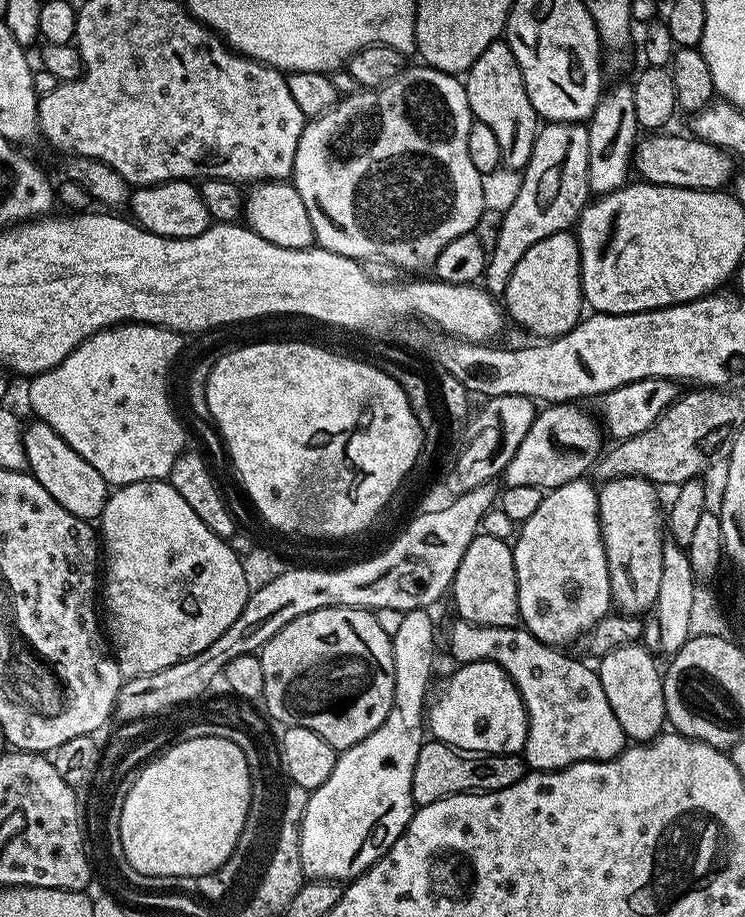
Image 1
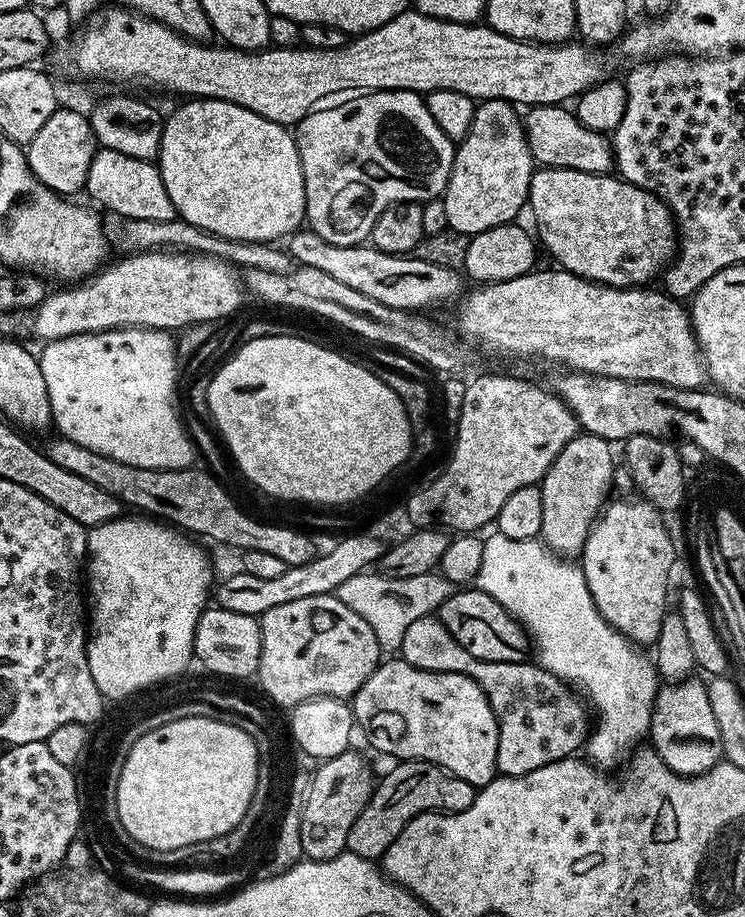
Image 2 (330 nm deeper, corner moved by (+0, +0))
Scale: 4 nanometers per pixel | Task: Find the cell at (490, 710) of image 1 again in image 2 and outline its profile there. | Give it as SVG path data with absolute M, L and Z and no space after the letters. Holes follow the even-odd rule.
M402 658L395 659L385 659L351 697L352 715L359 731L364 731L365 738L378 751L397 756L397 761L425 760L462 778L462 782L470 782L478 790L485 788L498 775L498 722L482 686L461 672L431 672L410 666Z

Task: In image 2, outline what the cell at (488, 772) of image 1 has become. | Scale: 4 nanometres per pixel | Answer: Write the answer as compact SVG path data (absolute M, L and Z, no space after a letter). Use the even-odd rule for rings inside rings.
M406 760L395 766L397 768L385 774L381 784L379 781L373 787L362 814L358 814L354 826L350 826L347 851L363 860L379 861L386 854L390 842L394 842L405 826L423 812L465 812L478 791L470 782L462 782L462 778L425 760Z

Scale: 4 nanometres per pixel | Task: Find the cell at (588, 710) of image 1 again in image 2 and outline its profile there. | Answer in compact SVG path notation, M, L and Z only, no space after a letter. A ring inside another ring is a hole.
M435 615L418 618L406 627L405 636L399 648L399 655L410 666L430 670L431 672L461 672L478 682L490 702L498 722L498 762L496 770L502 776L530 774L530 770L538 770L538 766L546 766L550 762L558 762L567 756L576 756L585 747L590 735L590 708L583 699L575 696L573 689L559 680L552 672L547 672L536 662L515 664L514 662L486 662L474 658L467 650L462 650L458 642L442 626Z

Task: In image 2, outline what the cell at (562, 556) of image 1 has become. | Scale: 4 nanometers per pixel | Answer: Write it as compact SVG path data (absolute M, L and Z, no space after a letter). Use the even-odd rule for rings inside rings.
M578 434L564 447L562 454L554 458L550 470L538 485L542 494L542 530L539 539L561 557L576 558L583 553L584 543L596 522L596 517L600 515L600 509L609 499L614 467L612 448L613 445L607 440L597 436Z

